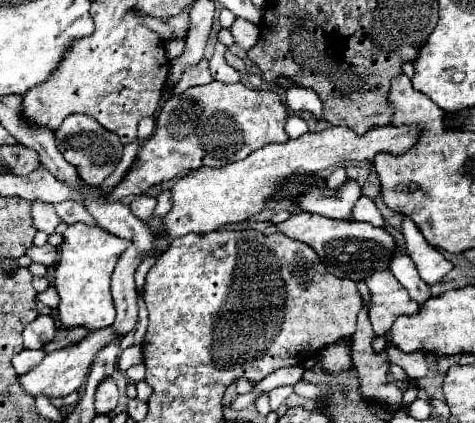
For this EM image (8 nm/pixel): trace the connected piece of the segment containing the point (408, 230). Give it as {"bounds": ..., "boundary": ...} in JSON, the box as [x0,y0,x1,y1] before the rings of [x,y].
{"bounds":[402,218,452,284],"boundary":[[[404,218],[402,234],[404,234],[404,240],[406,240],[406,252],[414,260],[414,264],[420,272],[420,278],[426,284],[440,282],[452,270],[452,262],[446,260],[440,254],[440,250],[426,244],[426,240],[422,238],[420,230],[412,224],[412,220]]]}

